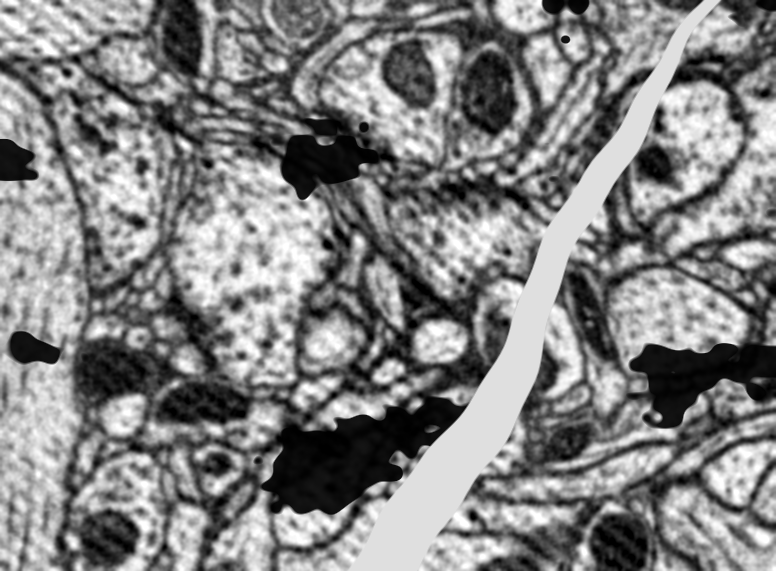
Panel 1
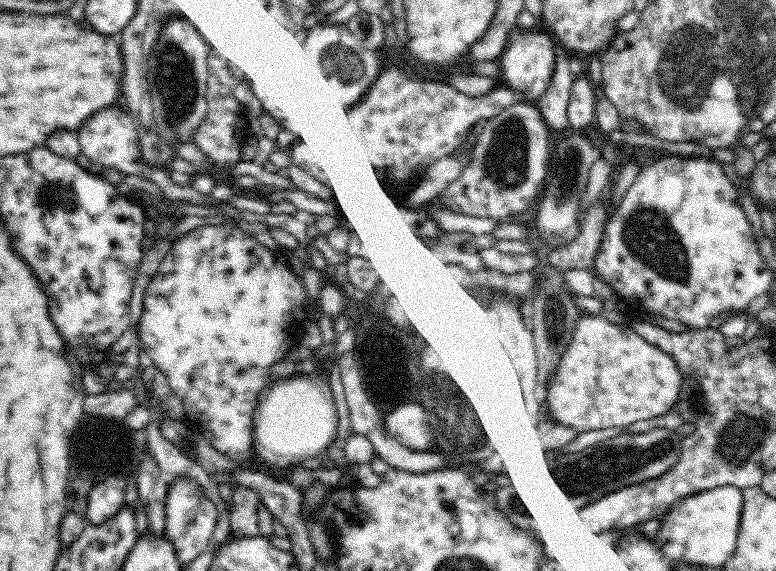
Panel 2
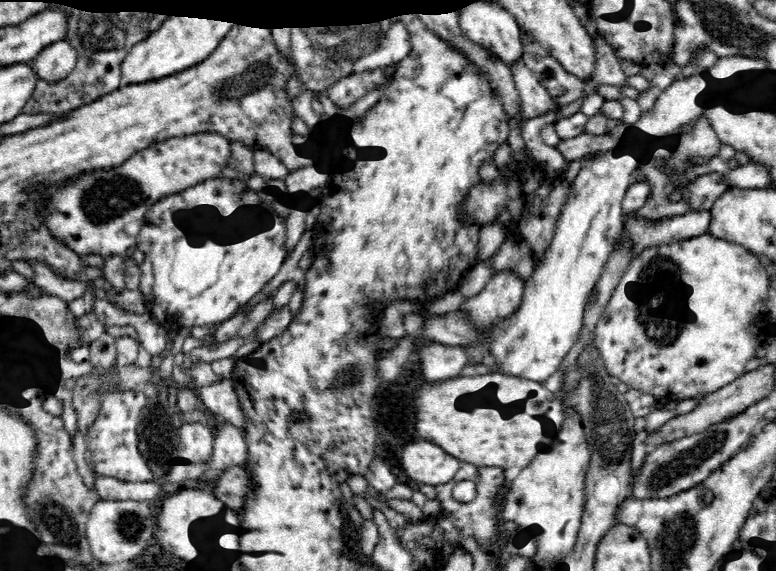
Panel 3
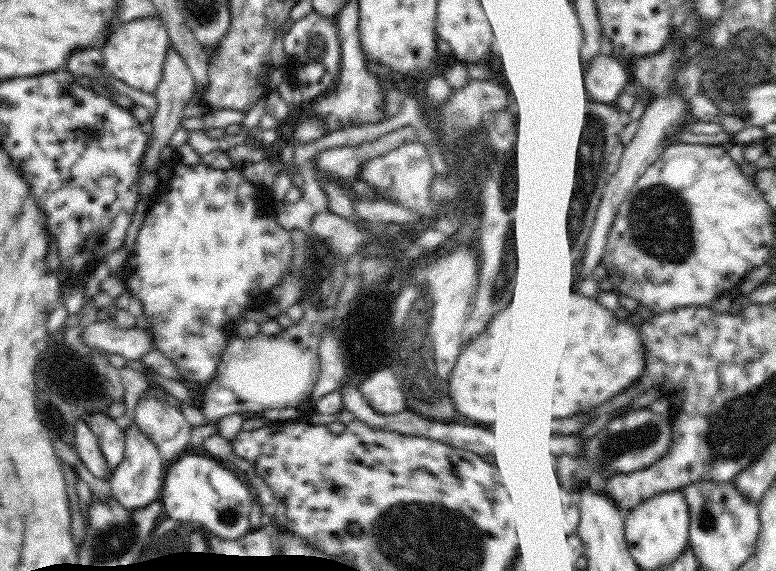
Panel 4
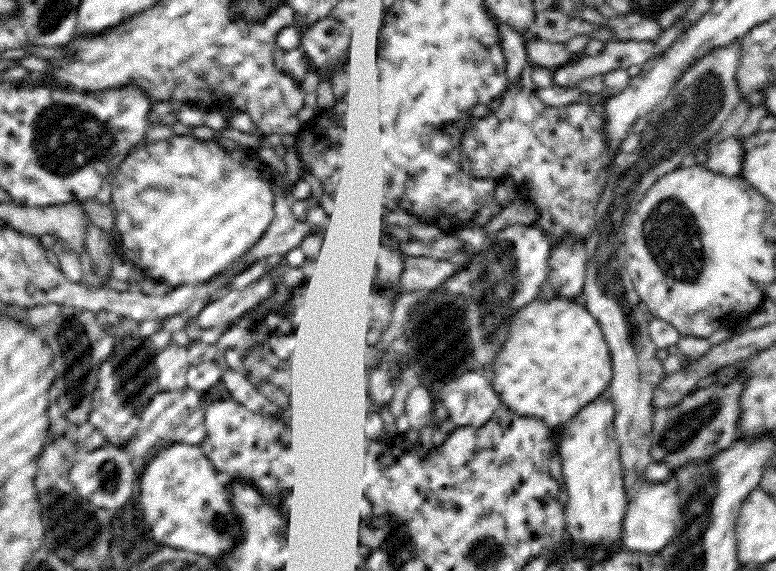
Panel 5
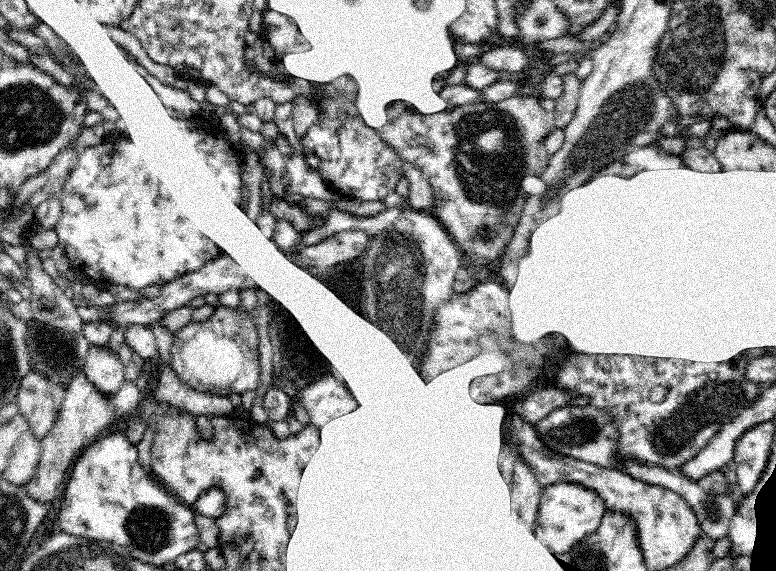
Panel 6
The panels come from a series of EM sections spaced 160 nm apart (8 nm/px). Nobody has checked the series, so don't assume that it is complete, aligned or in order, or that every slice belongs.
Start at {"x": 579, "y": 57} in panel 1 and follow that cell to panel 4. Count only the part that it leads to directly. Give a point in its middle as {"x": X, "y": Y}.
{"x": 605, "y": 78}

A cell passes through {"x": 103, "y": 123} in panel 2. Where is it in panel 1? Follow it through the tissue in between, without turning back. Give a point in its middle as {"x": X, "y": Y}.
{"x": 129, "y": 60}

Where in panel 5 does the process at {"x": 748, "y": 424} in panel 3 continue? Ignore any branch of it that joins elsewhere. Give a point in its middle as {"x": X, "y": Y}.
{"x": 703, "y": 423}

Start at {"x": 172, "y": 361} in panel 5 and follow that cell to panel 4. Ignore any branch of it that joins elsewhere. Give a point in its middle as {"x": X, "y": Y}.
{"x": 163, "y": 424}

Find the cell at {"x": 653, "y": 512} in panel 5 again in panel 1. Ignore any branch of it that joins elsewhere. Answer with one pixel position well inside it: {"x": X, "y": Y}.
{"x": 735, "y": 474}

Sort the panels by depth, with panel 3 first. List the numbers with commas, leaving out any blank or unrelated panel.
3, 5, 6, 4, 2, 1

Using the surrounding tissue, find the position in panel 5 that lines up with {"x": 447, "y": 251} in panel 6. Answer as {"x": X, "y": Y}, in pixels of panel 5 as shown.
{"x": 538, "y": 267}

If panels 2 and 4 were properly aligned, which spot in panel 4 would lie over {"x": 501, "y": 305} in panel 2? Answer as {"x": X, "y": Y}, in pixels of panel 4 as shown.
{"x": 443, "y": 301}

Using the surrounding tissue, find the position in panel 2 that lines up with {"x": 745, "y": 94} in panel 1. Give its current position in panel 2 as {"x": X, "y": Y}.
{"x": 736, "y": 178}

